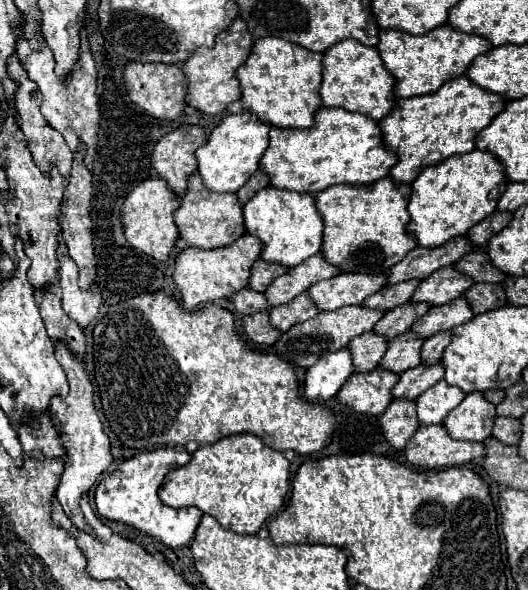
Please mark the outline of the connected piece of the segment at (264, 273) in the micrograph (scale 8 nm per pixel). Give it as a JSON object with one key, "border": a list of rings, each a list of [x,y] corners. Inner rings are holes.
{"border":[[[261,258],[255,260],[253,268],[251,268],[251,276],[249,276],[249,286],[257,292],[265,292],[265,288],[271,284],[271,280],[275,280],[277,276],[285,274],[287,268],[281,268],[279,264],[269,264],[263,262]]]}

